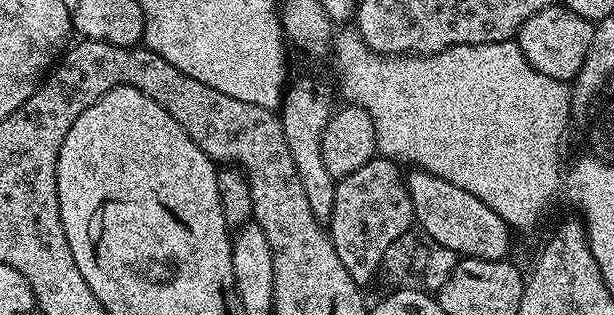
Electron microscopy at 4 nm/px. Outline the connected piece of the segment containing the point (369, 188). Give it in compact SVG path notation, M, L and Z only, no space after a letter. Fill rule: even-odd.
M375 157L337 183L335 209L327 230L335 253L339 253L339 261L343 261L347 273L351 273L358 285L372 281L373 274L382 270L387 247L414 226L411 197L405 188L406 176L403 171L401 175L400 169L394 160Z

